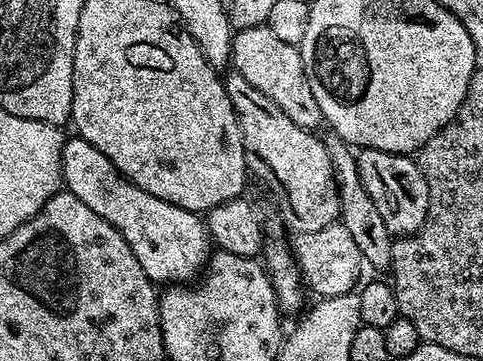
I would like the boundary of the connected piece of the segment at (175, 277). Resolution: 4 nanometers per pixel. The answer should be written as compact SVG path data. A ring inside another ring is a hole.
M71 137L63 142L62 181L65 190L80 197L92 213L104 217L128 241L132 253L136 253L136 261L140 261L144 273L155 284L174 285L191 280L188 278L197 276L210 258L212 240L199 212L180 209L168 201L160 201L160 197L152 197L152 193L125 179L116 165L100 149L88 145L88 141Z

